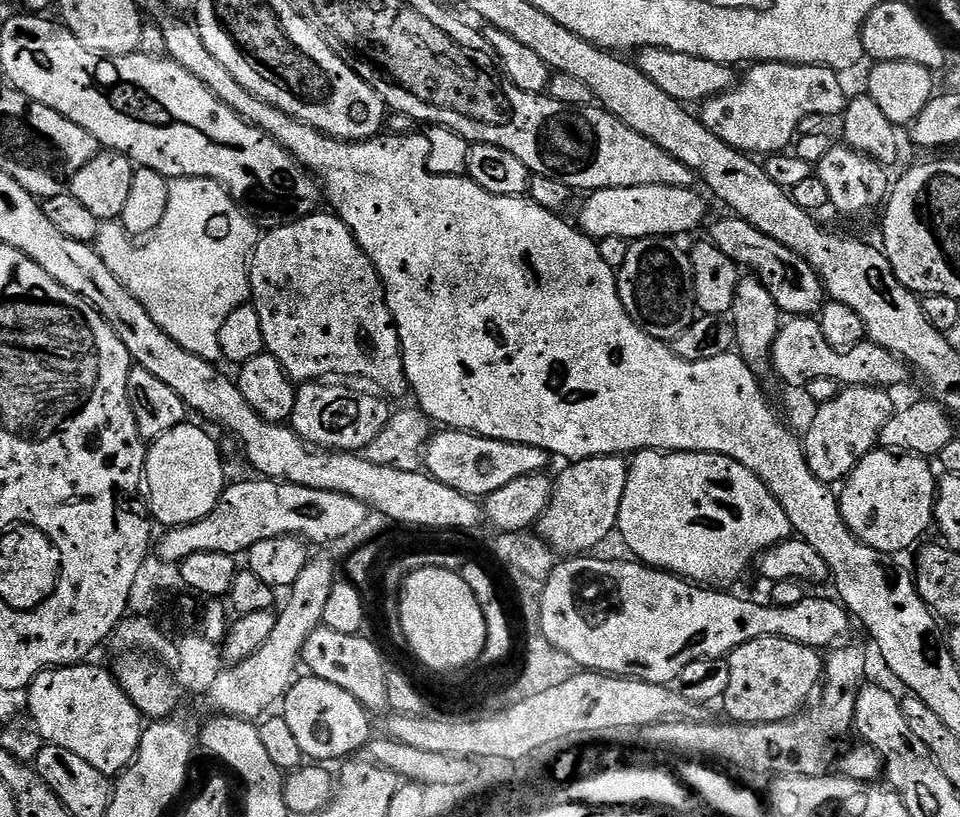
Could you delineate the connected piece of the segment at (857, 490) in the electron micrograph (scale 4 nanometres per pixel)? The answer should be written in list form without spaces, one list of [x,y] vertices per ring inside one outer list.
[[[891,450],[866,454],[838,492],[844,524],[866,546],[879,552],[896,554],[892,552],[915,549],[925,539],[928,527],[933,527],[936,514],[938,476],[928,464],[925,457]]]

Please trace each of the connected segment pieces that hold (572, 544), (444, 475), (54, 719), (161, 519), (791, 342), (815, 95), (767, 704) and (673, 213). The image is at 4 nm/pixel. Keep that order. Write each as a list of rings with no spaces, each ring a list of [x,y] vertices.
[[[623,455],[618,456],[595,456],[594,458],[586,458],[585,460],[578,460],[567,465],[568,468],[564,473],[559,477],[555,477],[553,486],[552,486],[552,497],[550,498],[550,506],[542,514],[542,518],[537,520],[534,528],[535,531],[540,531],[540,536],[545,540],[547,547],[551,549],[553,553],[559,554],[564,558],[571,558],[574,556],[583,556],[585,554],[591,553],[593,550],[596,550],[596,547],[607,538],[608,535],[615,533],[617,531],[616,523],[618,522],[618,510],[622,510],[622,494],[626,494],[626,478],[628,477],[628,466],[629,461],[625,459]]]
[[[440,430],[428,441],[422,464],[432,479],[445,483],[466,496],[483,498],[494,490],[502,490],[506,482],[533,476],[535,472],[544,472],[548,460],[550,461],[549,453],[543,452],[538,446],[491,440],[485,436],[475,436],[472,432]]]
[[[92,662],[48,668],[32,679],[27,696],[27,715],[32,717],[45,742],[78,754],[78,758],[90,762],[94,770],[109,778],[123,772],[136,759],[146,724],[109,669],[107,672],[95,668]]]
[[[185,422],[174,426],[174,430],[166,430],[166,434],[147,445],[143,479],[146,504],[151,519],[157,525],[164,524],[165,529],[193,524],[206,518],[206,514],[218,506],[218,498],[226,487],[220,448],[215,438],[207,432],[209,429],[204,428]]]
[[[792,318],[781,327],[772,347],[770,368],[790,388],[803,388],[814,378],[834,378],[834,382],[841,386],[896,390],[899,384],[907,382],[910,373],[909,365],[899,356],[871,342],[859,344],[845,352],[834,350],[834,346],[826,342],[826,334],[822,334],[822,326],[816,318]]]
[[[757,62],[747,69],[745,76],[731,90],[711,96],[699,109],[700,120],[739,152],[757,154],[780,154],[792,139],[797,139],[798,122],[802,118],[822,116],[839,117],[850,99],[844,93],[844,84],[839,80],[837,69],[819,68],[813,64],[769,64]]]
[[[781,636],[754,638],[726,657],[730,682],[722,697],[729,721],[738,724],[766,724],[791,720],[809,703],[812,691],[821,687],[825,661],[817,649],[790,642]]]
[[[634,186],[603,188],[583,197],[578,227],[599,242],[602,238],[626,238],[629,242],[651,236],[681,238],[704,220],[704,200],[692,188],[678,186]]]

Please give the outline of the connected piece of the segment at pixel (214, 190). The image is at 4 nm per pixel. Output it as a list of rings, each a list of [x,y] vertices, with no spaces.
[[[178,178],[169,180],[168,189],[170,198],[166,202],[166,214],[151,236],[137,243],[119,222],[104,222],[94,247],[102,262],[110,266],[114,278],[142,302],[146,314],[158,322],[163,332],[170,334],[178,346],[190,350],[190,354],[216,362],[221,359],[218,334],[226,318],[250,300],[248,273],[256,250],[258,228],[247,211],[233,200],[232,193],[218,182],[206,178]]]

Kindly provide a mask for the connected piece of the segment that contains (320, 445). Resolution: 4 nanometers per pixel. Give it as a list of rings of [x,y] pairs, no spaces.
[[[301,383],[296,389],[296,401],[290,427],[307,444],[317,449],[356,454],[367,448],[370,442],[374,442],[378,434],[382,434],[382,426],[386,426],[386,422],[392,417],[393,409],[388,408],[387,399],[379,395],[371,396],[368,392],[355,392],[354,389],[347,388],[344,384],[347,383]]]

